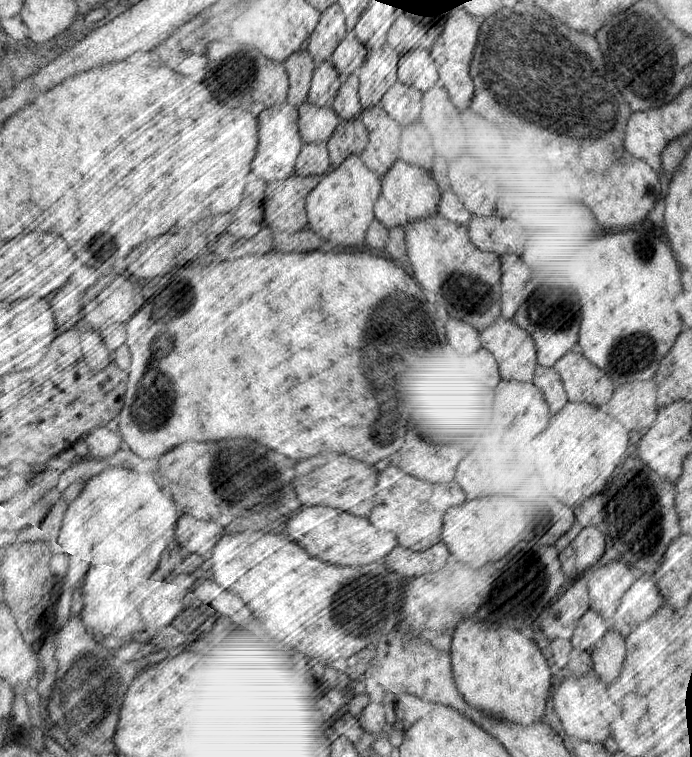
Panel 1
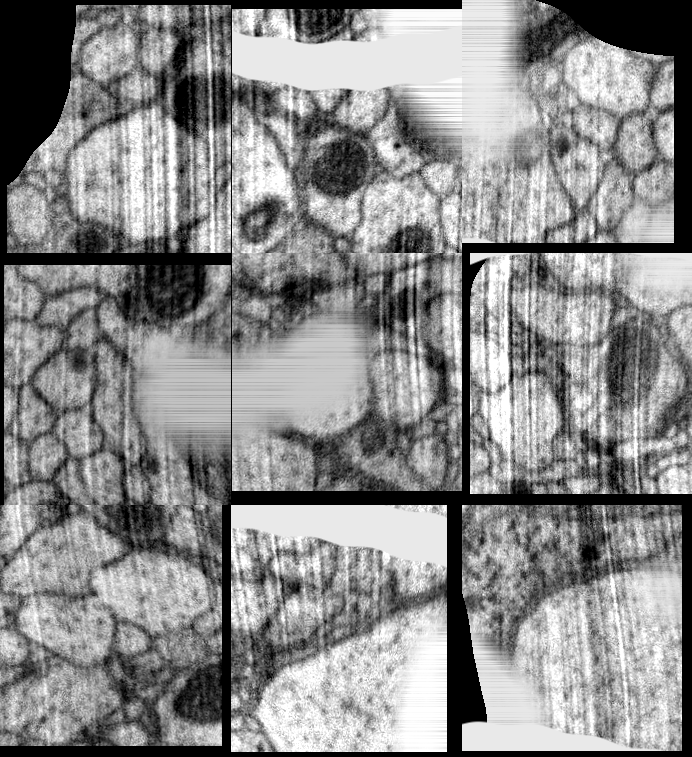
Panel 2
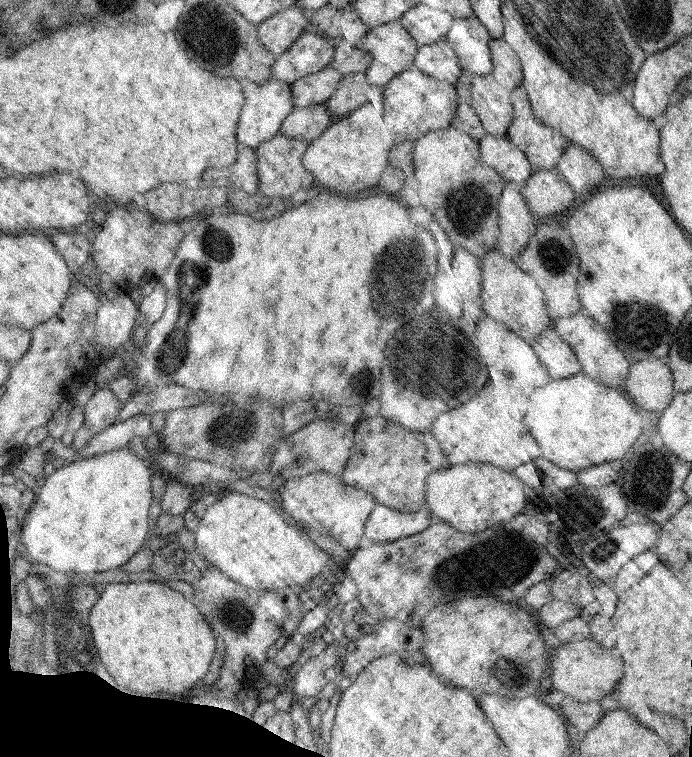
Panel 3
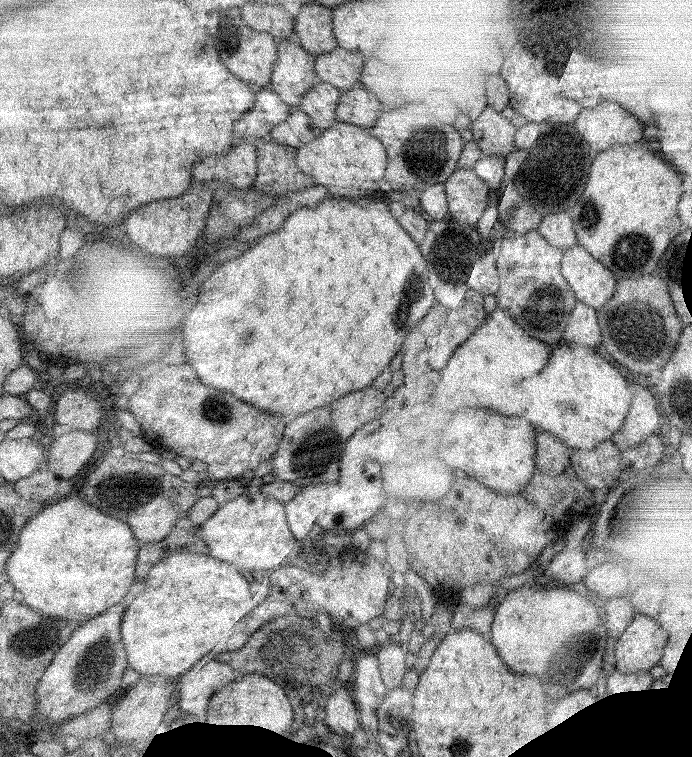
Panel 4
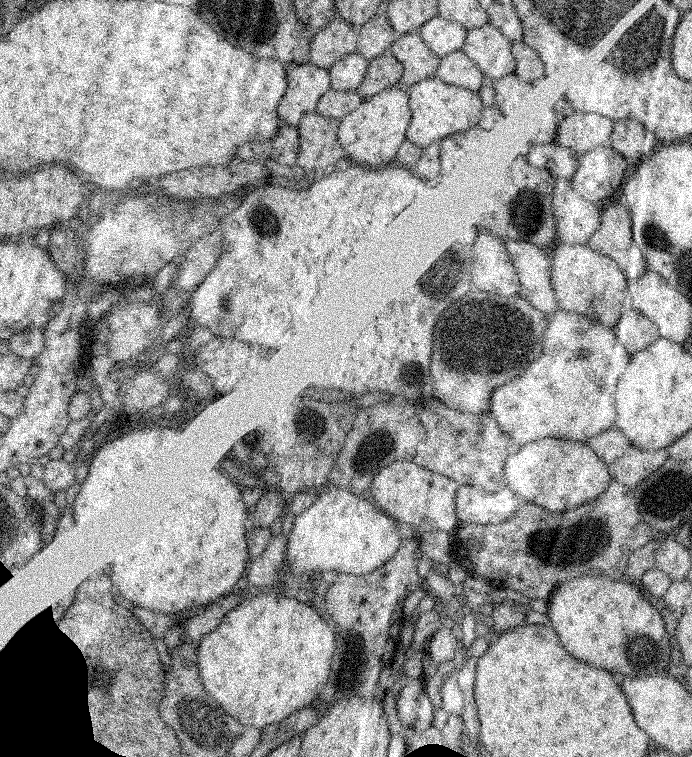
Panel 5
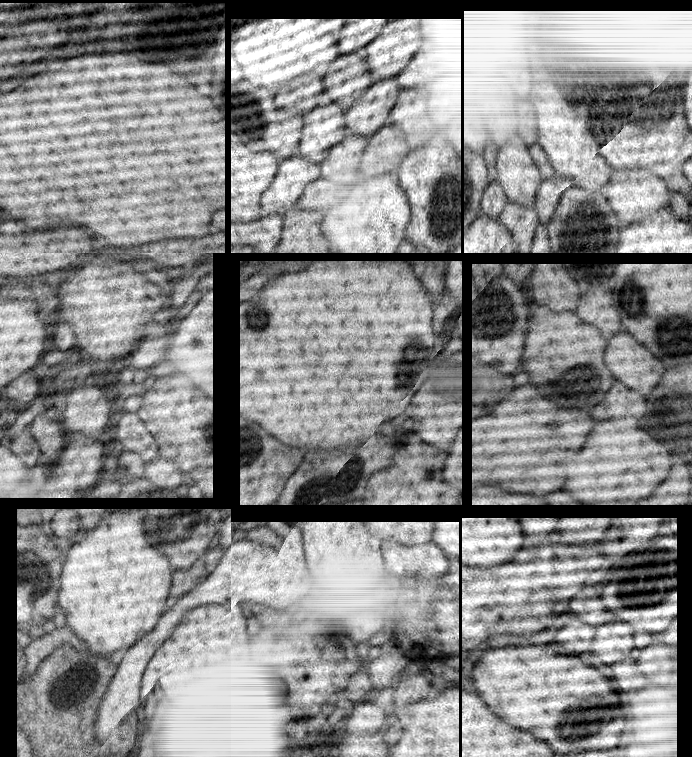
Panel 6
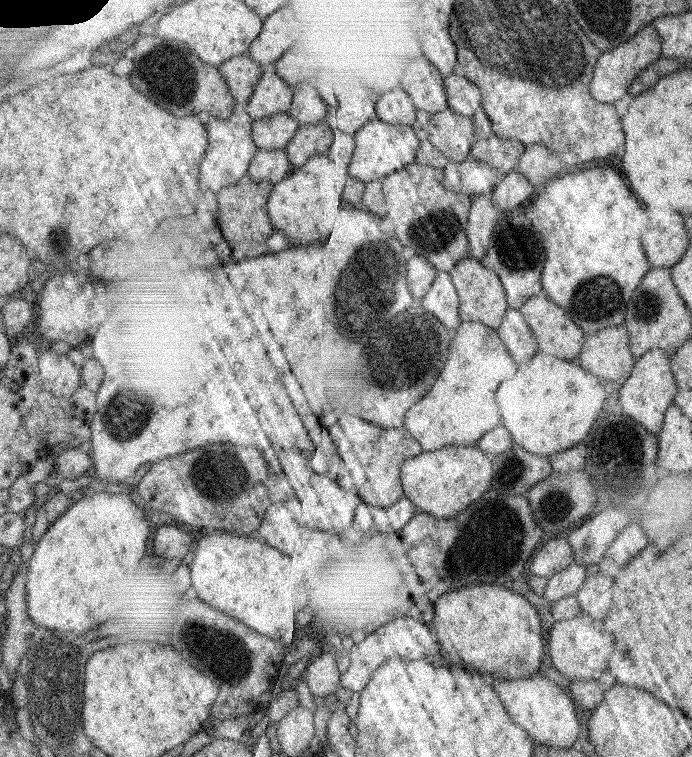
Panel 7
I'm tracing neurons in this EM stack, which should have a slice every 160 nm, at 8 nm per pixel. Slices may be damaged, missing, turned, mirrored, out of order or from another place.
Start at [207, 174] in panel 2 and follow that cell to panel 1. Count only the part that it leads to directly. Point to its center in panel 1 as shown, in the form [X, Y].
[112, 536]

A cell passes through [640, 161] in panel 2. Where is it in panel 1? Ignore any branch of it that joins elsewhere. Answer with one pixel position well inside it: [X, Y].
[348, 55]

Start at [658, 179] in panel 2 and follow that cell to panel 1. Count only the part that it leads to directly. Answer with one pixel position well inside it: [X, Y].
[347, 103]

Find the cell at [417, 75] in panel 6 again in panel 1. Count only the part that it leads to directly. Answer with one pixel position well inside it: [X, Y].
[379, 72]

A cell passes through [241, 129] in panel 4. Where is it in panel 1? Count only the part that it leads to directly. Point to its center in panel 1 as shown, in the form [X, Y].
[279, 147]

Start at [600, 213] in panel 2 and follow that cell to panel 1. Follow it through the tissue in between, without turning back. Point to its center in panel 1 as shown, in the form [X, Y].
[324, 85]

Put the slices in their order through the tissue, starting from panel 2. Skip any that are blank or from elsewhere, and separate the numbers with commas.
2, 4, 6, 5, 3, 7, 1

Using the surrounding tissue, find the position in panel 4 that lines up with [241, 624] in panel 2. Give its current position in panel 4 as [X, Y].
[171, 255]

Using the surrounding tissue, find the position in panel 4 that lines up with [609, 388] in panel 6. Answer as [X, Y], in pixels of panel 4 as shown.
[565, 302]

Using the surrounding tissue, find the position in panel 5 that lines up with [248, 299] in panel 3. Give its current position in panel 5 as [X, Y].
[289, 258]

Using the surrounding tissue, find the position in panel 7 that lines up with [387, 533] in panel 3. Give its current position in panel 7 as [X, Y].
[376, 535]

